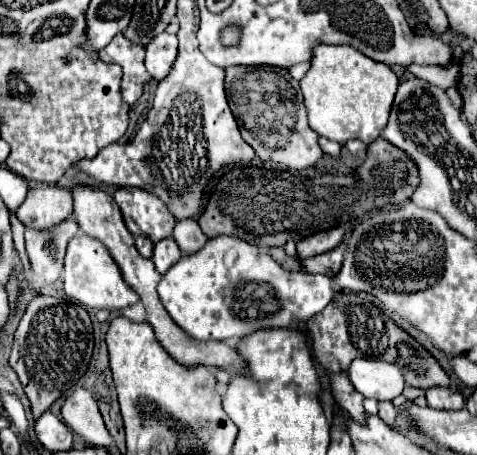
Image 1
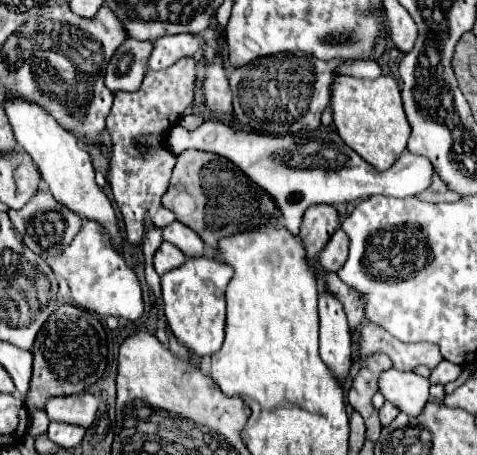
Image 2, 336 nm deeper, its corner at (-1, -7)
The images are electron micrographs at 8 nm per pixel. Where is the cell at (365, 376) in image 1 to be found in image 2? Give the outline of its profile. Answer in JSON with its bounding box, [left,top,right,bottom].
[378,369,430,415]

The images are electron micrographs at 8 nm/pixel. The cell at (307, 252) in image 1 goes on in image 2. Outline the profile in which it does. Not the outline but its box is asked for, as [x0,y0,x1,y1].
[300,205,340,259]

